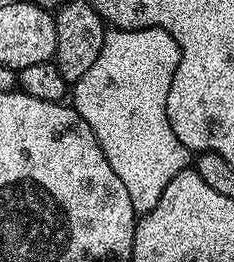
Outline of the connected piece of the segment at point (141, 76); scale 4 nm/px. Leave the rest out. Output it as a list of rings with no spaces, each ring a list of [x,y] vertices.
[[[113,28],[106,31],[103,50],[91,70],[71,88],[71,107],[99,138],[111,170],[119,174],[138,214],[150,212],[163,198],[167,182],[191,164],[189,148],[175,138],[167,118],[167,94],[180,61],[179,46],[167,30]]]

